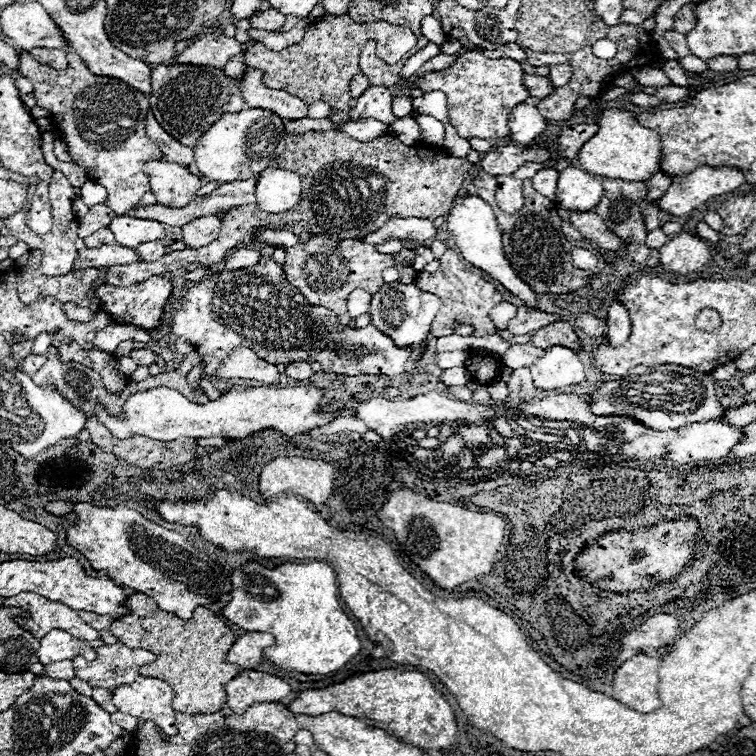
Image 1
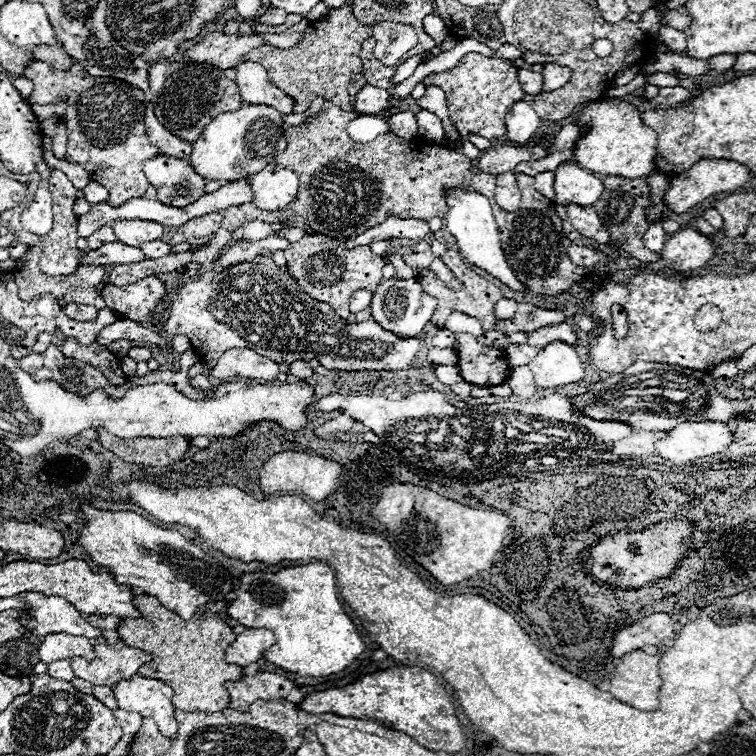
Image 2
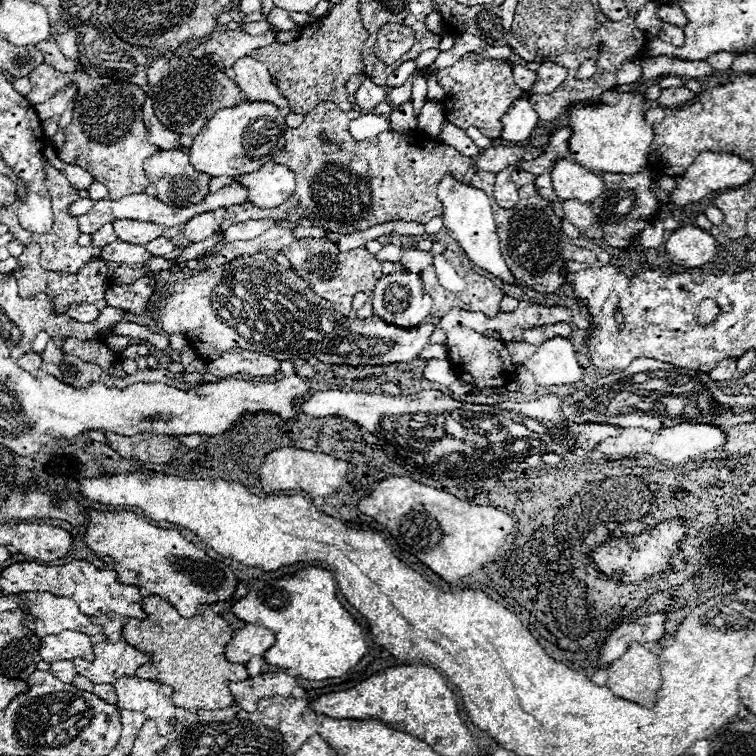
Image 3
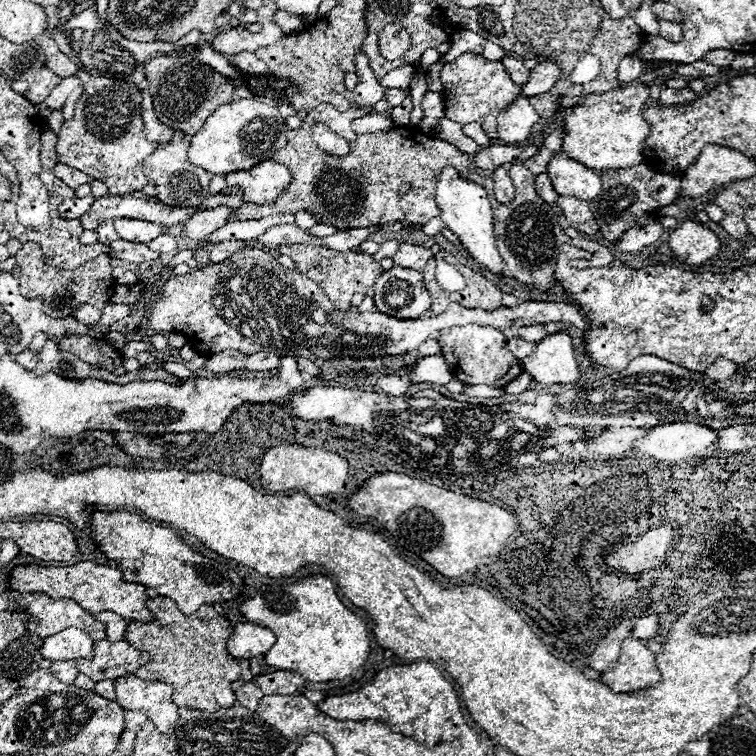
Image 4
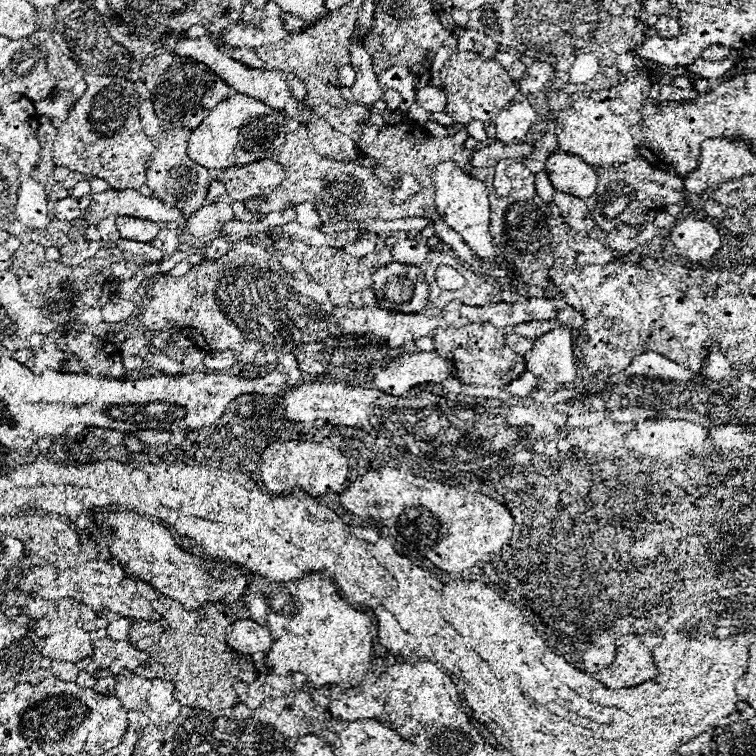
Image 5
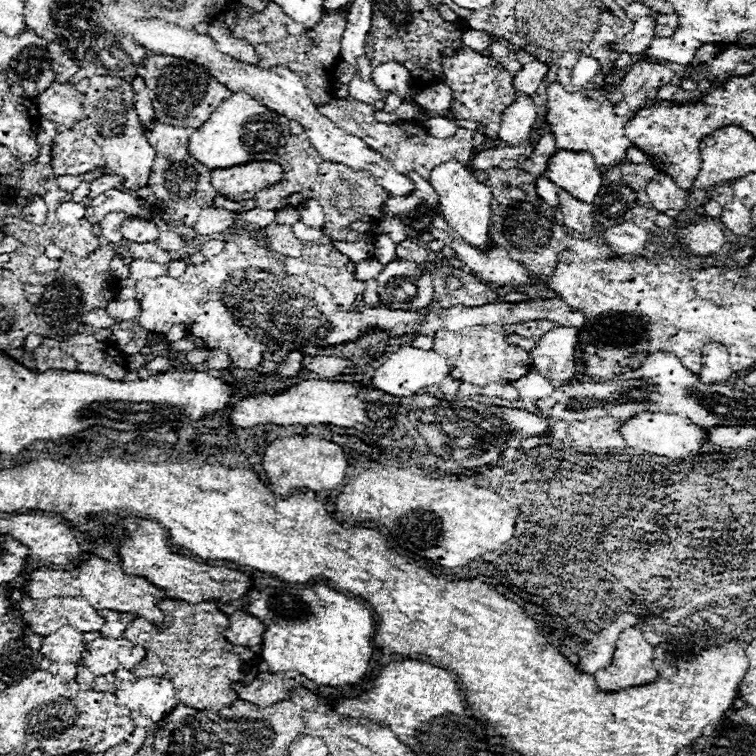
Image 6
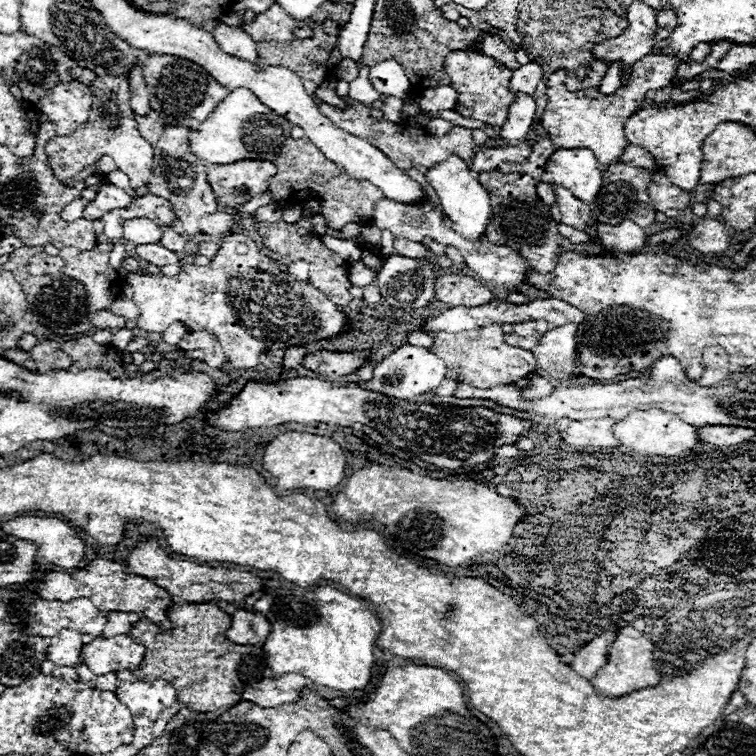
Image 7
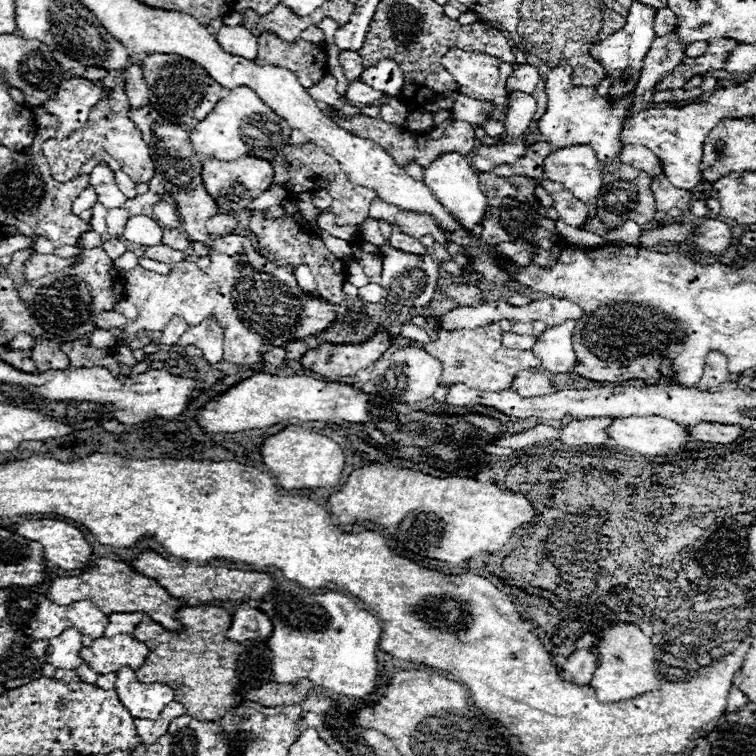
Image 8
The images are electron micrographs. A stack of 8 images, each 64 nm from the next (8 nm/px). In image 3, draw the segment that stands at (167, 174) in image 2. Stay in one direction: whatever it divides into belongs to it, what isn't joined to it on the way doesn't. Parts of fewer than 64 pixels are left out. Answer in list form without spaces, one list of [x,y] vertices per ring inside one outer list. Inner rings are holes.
[[[158,150],[144,162],[144,172],[158,190],[156,198],[168,206],[190,206],[210,194],[208,174],[196,172],[182,150]]]

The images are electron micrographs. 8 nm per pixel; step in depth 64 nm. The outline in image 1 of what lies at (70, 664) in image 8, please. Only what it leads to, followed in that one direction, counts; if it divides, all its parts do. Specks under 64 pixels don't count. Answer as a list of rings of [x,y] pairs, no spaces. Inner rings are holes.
[[[52,630],[40,640],[40,650],[38,650],[38,662],[48,664],[48,662],[58,662],[64,658],[74,658],[82,654],[88,660],[96,658],[96,650],[90,646],[90,642],[80,640],[66,630]]]

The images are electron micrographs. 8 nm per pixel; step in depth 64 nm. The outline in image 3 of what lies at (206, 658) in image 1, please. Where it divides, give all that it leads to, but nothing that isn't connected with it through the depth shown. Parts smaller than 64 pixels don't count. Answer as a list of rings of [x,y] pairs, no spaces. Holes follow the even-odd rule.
[[[146,596],[142,602],[146,620],[130,618],[122,628],[122,638],[150,654],[150,660],[136,671],[140,678],[158,680],[174,688],[172,702],[186,710],[220,710],[232,706],[232,694],[228,682],[248,678],[246,666],[234,666],[226,660],[224,648],[232,640],[234,632],[226,620],[212,612],[210,606],[200,606],[192,618],[182,618],[174,606],[160,596]]]

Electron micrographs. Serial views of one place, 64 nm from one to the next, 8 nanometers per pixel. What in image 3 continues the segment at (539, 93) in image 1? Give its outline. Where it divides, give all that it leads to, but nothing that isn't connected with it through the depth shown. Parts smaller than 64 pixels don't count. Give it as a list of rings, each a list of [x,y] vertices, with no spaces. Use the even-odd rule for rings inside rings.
[[[512,64],[512,70],[514,70],[514,78],[516,78],[516,84],[524,90],[524,92],[530,92],[530,88],[534,86],[536,82],[536,72],[534,70],[528,70],[524,66],[518,66],[518,64]]]

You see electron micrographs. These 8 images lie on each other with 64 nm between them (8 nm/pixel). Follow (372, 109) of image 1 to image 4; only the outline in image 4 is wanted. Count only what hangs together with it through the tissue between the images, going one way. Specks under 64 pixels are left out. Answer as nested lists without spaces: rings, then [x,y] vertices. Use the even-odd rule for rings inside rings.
[[[360,52],[356,56],[356,66],[358,66],[358,84],[352,90],[356,104],[358,106],[374,106],[378,100],[384,98],[384,88],[380,86],[380,82],[374,78],[374,72],[368,68],[366,56]]]

